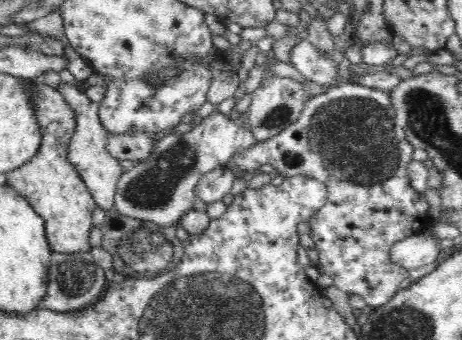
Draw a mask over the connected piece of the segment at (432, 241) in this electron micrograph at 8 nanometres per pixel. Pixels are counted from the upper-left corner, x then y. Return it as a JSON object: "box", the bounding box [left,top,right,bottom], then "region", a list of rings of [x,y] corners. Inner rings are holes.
{"box":[390,233,440,271],"region":[[[422,233],[396,241],[390,249],[390,260],[404,269],[412,271],[422,265],[434,263],[438,253],[440,253],[438,240],[432,234]]]}

